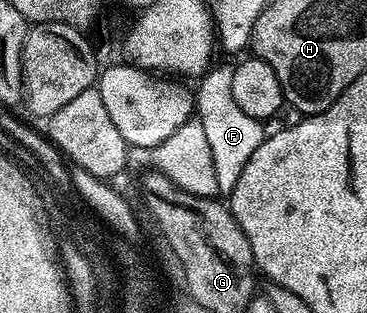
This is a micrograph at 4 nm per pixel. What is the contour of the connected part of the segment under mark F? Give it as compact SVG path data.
M233 63L213 65L197 83L195 89L195 113L197 121L205 128L209 147L212 149L213 167L216 169L217 188L221 195L228 196L235 187L244 165L251 159L266 137L263 121L241 111L232 97Z

